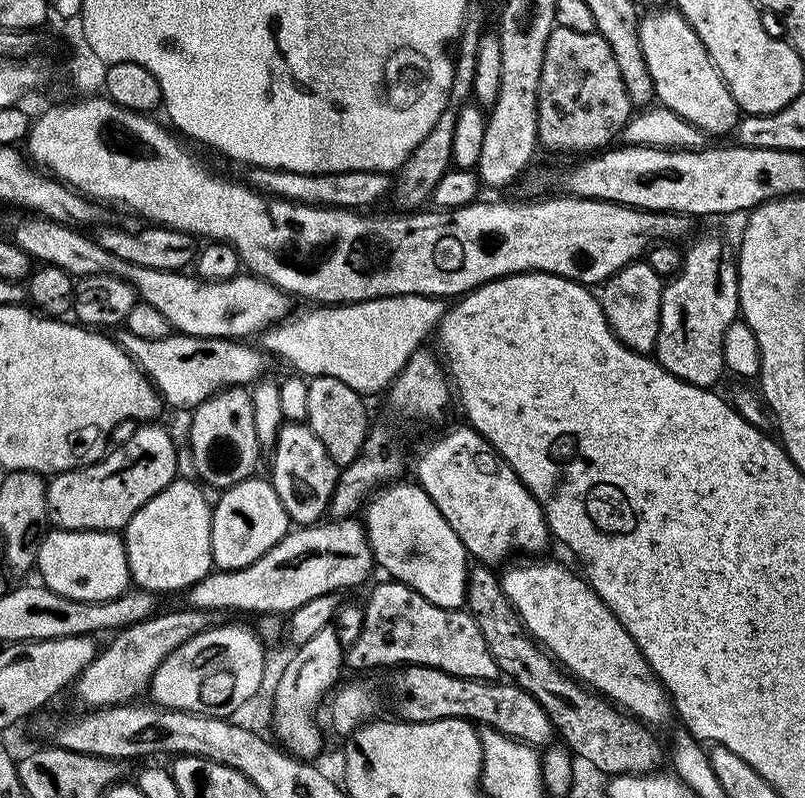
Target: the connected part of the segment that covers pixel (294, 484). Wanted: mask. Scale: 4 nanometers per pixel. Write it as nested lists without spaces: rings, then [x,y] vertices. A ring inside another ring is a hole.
[[[285,422],[276,433],[276,445],[270,449],[272,473],[270,479],[289,521],[296,526],[307,526],[321,521],[332,501],[341,469],[326,454],[326,446],[304,422]]]

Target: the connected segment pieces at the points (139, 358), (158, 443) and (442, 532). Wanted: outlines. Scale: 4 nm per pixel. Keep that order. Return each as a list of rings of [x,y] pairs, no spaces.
[[[121,331],[118,343],[126,355],[136,362],[144,371],[145,376],[152,381],[156,391],[160,393],[161,401],[172,408],[196,408],[203,400],[214,395],[222,388],[233,386],[251,386],[257,379],[265,375],[264,367],[267,366],[269,357],[259,347],[251,348],[251,343],[235,342],[230,338],[209,338],[207,336],[186,336],[183,334],[169,334],[162,338],[138,338],[128,331]]]
[[[144,422],[139,425],[140,428],[125,444],[117,446],[113,452],[109,451],[97,462],[97,464],[88,464],[85,468],[75,468],[69,472],[55,473],[47,481],[48,493],[46,502],[48,503],[49,521],[57,529],[65,532],[116,532],[123,530],[134,518],[134,514],[154,494],[163,490],[171,480],[177,479],[178,469],[176,458],[178,447],[172,441],[172,436],[164,428],[159,428],[159,423]]]
[[[415,482],[400,483],[381,487],[363,509],[362,523],[372,547],[372,559],[392,575],[389,577],[393,581],[410,586],[434,606],[463,609],[468,594],[468,552],[458,534],[450,530],[450,522],[442,518],[438,506],[430,502],[430,494]]]

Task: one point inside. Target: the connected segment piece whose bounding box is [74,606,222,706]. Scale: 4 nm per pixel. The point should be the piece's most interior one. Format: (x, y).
(119, 671)

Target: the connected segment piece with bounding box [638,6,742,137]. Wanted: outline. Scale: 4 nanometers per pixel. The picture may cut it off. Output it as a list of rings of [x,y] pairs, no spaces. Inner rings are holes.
[[[672,6],[662,9],[661,12],[652,12],[639,21],[638,33],[642,54],[646,60],[650,78],[654,82],[655,99],[663,107],[669,108],[674,114],[688,120],[709,137],[724,136],[727,132],[728,135],[735,133],[736,125],[740,123],[742,115],[740,107],[734,102],[726,82],[718,74],[714,62],[708,56],[706,46],[702,46],[698,34],[694,34],[684,15]]]

